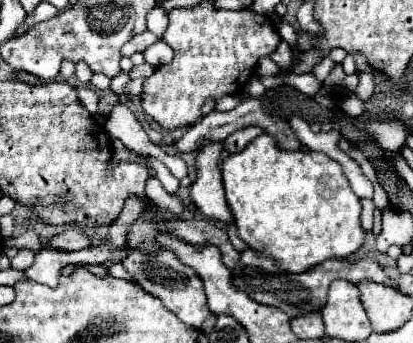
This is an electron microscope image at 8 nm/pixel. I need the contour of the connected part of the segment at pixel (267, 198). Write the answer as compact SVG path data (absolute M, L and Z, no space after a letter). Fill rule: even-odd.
M263 133L257 139L253 139L243 151L227 155L223 159L223 163L221 163L221 173L223 173L223 185L225 185L227 203L229 203L229 209L231 209L233 217L235 217L235 225L239 229L241 239L245 239L245 243L251 249L275 257L285 271L307 271L307 267L315 267L315 265L323 263L325 259L331 259L331 257L347 257L353 251L357 251L361 247L363 239L365 239L365 231L361 229L361 221L359 221L359 215L361 215L361 199L351 191L349 181L345 179L341 165L337 161L333 161L331 157L323 155L323 153L317 153L317 151L285 151L285 149L279 149L277 147L277 143L275 143L275 139L271 135Z

